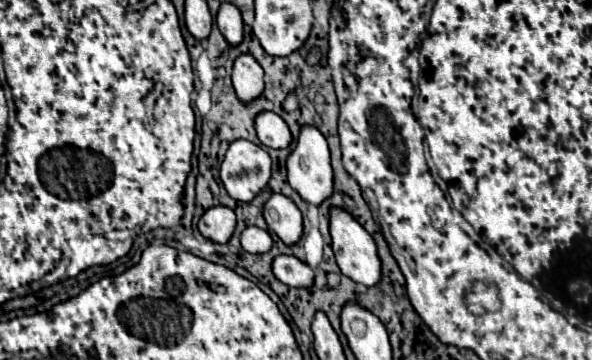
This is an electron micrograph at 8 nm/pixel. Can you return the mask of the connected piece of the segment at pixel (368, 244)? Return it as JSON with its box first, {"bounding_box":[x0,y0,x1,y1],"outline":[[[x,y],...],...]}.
{"bounding_box":[330,208,382,286],"outline":[[[332,208],[332,212],[330,212],[330,234],[332,234],[334,256],[336,256],[336,262],[342,270],[342,274],[346,274],[348,278],[352,278],[354,282],[364,284],[364,286],[378,284],[382,278],[382,266],[380,266],[380,258],[378,258],[372,236],[342,208]]]}

